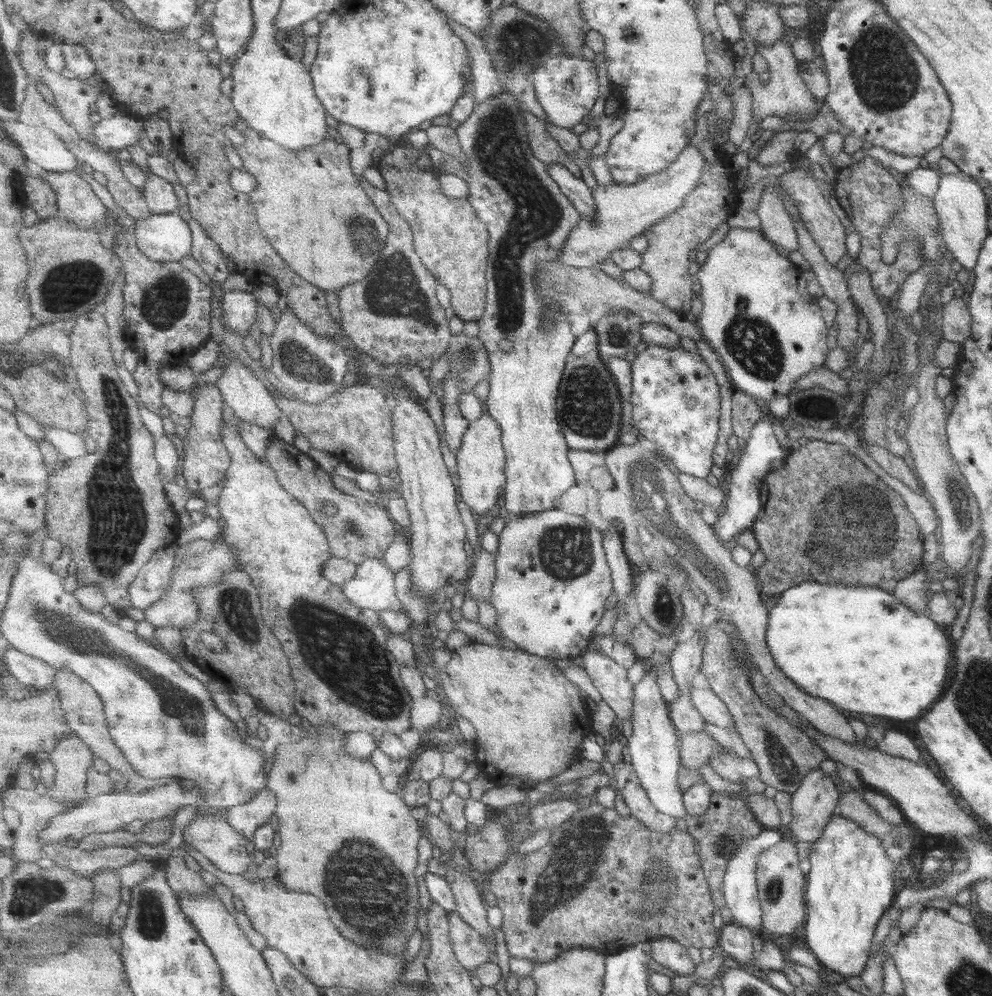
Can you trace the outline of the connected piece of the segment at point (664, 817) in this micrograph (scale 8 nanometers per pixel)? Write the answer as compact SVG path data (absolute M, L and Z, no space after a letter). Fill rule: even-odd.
M621 761L613 765L618 790L630 808L632 816L645 821L651 829L669 834L676 828L677 818L662 812L650 798L649 792L642 784L635 766Z

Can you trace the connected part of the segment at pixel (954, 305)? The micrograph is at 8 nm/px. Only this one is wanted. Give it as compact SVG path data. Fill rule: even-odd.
M954 297L946 301L942 308L942 336L943 340L958 342L960 345L970 338L972 318L966 302L962 298Z

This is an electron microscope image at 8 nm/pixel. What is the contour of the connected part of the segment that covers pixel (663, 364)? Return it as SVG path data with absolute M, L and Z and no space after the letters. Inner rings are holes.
M646 345L632 362L634 367L633 424L640 430L642 439L660 451L679 472L705 479L710 474L712 454L718 438L720 396L714 376L703 358L682 348Z

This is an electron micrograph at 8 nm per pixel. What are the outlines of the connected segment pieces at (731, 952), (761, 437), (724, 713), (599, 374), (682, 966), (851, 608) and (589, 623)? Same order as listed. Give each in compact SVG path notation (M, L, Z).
M732 922L730 924L724 924L722 929L719 930L719 934L721 936L719 946L726 954L731 958L735 958L737 961L752 963L754 950L752 940L756 935L755 932Z
M767 413L753 426L744 448L741 449L740 461L731 470L730 482L726 483L729 498L726 499L724 510L718 514L718 521L712 525L718 542L722 544L730 542L734 536L739 536L748 526L755 526L754 522L762 506L762 480L776 464L781 463L782 458L786 459L786 451L778 443Z
M693 688L692 701L704 721L720 727L736 728L736 724L734 724L730 713L728 713L727 707L710 688L705 690L704 688Z
M571 355L558 400L560 421L571 448L602 453L618 445L624 420L622 402L618 377L614 376L602 358Z
M670 937L653 939L654 960L673 975L690 976L696 974L697 964L690 955L689 947Z
M806 582L806 584L794 586L794 588L786 590L780 596L780 600L776 600L776 602L778 604L774 608L772 606L768 607L768 614L770 614L766 634L768 649L774 657L774 663L807 694L830 701L837 709L844 709L847 712L872 714L878 717L885 716L894 720L918 718L943 696L949 680L948 674L952 672L952 644L954 642L950 639L949 633L939 628L927 613L911 610L895 595L874 586L854 586L854 588L850 588L850 586L842 586L842 584L820 584L820 582Z
M558 508L514 517L499 538L500 560L497 561L497 584L492 602L496 606L503 635L518 647L541 657L571 660L583 656L590 650L616 590L605 535L584 516Z

